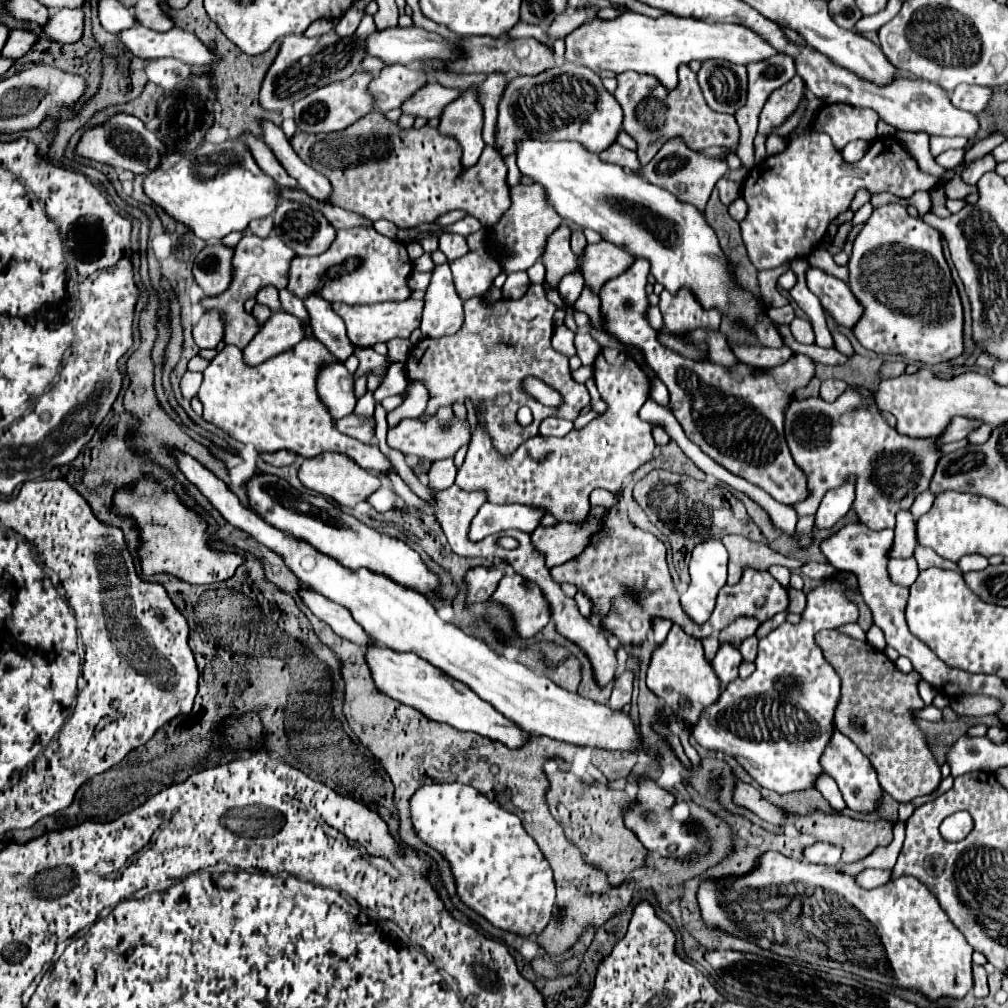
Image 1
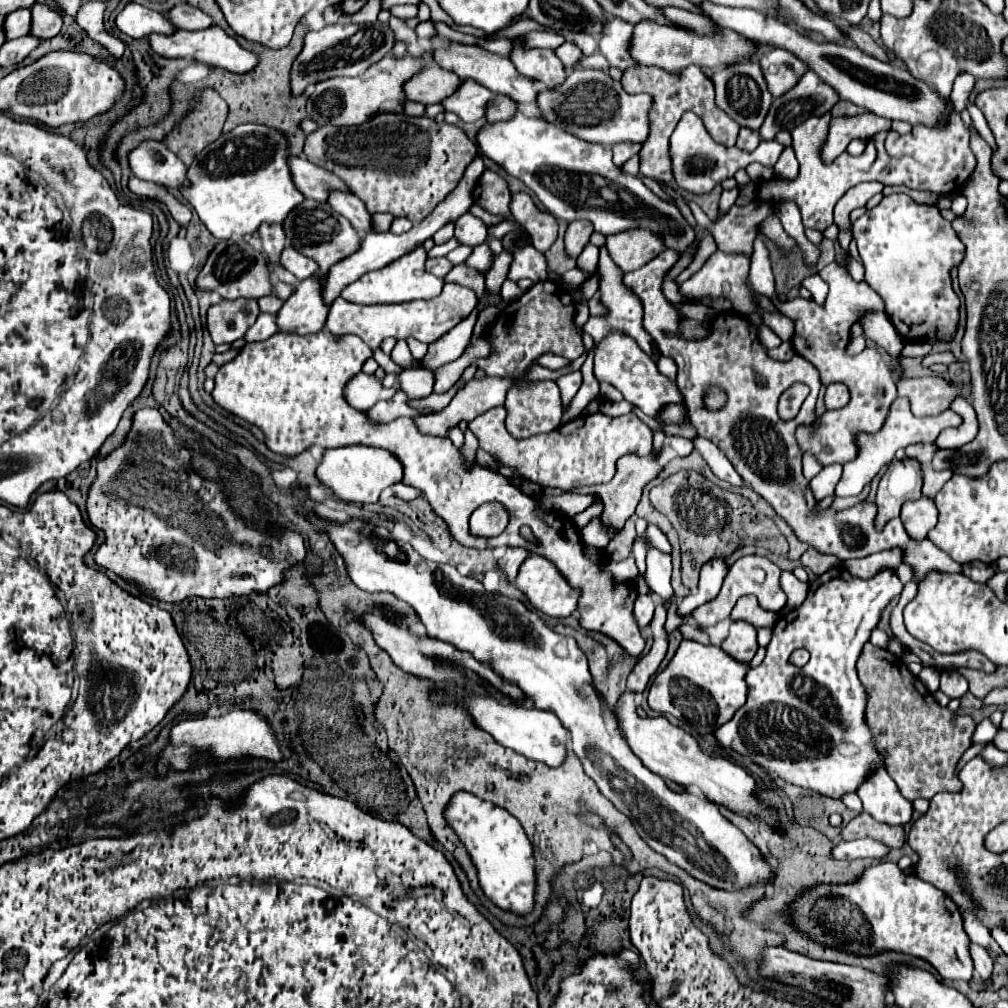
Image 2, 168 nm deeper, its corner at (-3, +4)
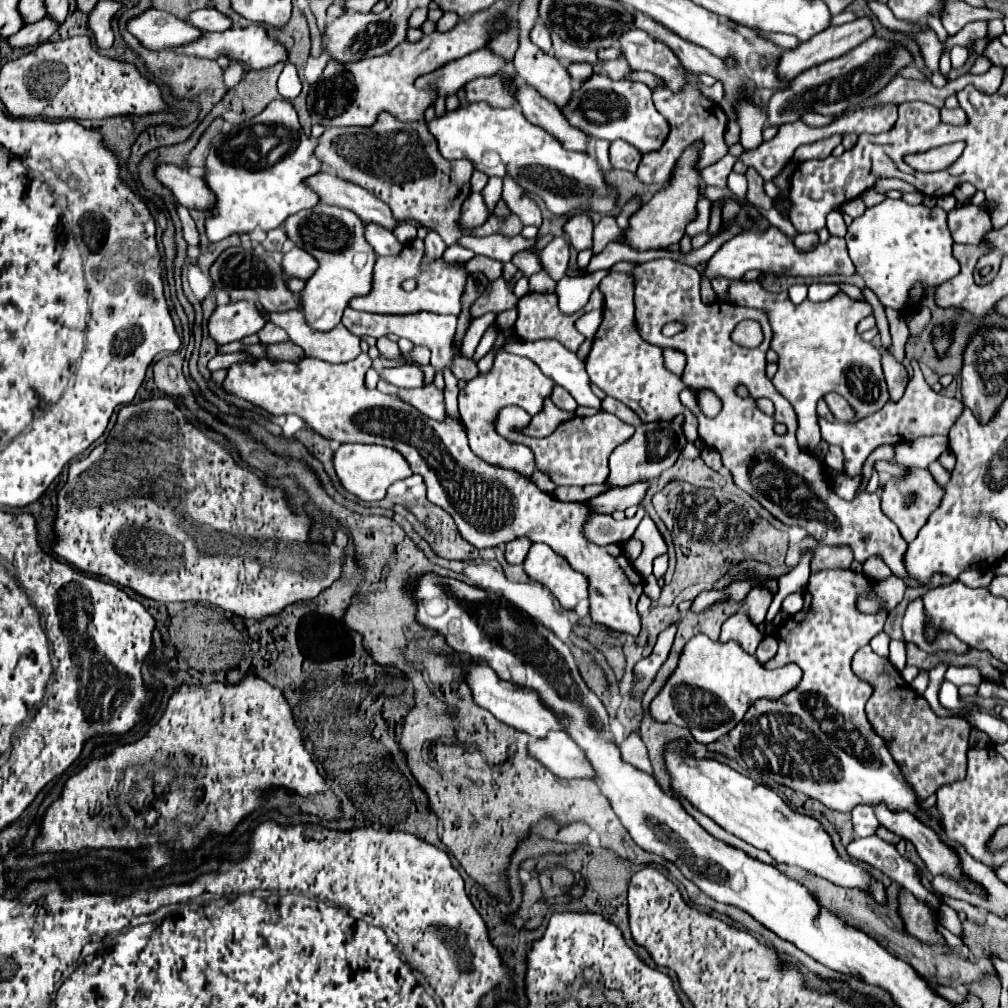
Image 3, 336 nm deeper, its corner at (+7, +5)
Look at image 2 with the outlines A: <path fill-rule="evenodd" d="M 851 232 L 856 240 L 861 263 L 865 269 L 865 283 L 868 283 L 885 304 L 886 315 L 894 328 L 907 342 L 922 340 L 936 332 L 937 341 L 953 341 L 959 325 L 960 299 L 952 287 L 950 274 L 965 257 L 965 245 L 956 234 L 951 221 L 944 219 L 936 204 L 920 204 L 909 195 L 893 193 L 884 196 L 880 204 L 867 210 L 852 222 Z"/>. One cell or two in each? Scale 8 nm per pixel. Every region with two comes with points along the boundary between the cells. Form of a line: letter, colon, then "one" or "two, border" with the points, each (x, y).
A: one

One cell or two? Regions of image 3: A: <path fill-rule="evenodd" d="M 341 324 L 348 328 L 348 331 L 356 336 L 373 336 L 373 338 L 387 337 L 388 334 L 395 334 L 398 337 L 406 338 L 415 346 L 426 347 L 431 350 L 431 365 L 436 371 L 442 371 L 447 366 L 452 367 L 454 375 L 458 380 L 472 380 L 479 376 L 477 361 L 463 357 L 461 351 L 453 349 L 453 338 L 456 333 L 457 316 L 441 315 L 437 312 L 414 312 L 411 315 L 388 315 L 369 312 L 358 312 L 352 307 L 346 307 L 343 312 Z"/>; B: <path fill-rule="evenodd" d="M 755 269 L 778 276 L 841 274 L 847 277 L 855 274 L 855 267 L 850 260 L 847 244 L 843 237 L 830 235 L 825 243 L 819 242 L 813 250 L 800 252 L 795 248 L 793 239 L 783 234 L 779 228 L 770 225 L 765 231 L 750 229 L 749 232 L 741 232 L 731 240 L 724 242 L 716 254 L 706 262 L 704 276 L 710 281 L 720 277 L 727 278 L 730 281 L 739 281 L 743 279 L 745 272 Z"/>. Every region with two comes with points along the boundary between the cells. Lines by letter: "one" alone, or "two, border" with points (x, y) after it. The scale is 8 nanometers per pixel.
A: one
B: one

